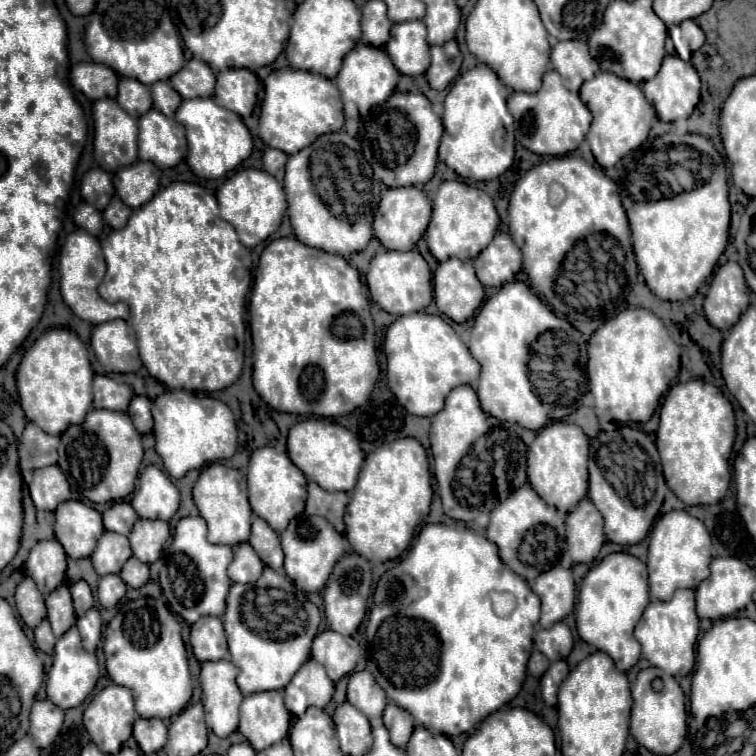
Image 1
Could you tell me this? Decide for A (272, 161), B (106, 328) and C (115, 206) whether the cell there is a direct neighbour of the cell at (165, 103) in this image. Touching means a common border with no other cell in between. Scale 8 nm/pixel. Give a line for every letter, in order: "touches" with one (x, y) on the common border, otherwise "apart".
A: apart
B: apart
C: apart

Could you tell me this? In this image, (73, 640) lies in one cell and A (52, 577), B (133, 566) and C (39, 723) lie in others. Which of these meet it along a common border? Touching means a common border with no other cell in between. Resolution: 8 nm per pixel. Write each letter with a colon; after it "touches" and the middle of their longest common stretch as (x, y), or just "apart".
A: apart
B: apart
C: touches (53, 703)

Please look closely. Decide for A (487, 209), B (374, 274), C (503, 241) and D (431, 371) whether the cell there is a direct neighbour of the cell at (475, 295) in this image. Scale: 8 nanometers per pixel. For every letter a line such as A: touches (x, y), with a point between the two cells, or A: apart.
A: touches (457, 258)
B: touches (432, 286)
C: touches (476, 276)
D: touches (445, 318)

